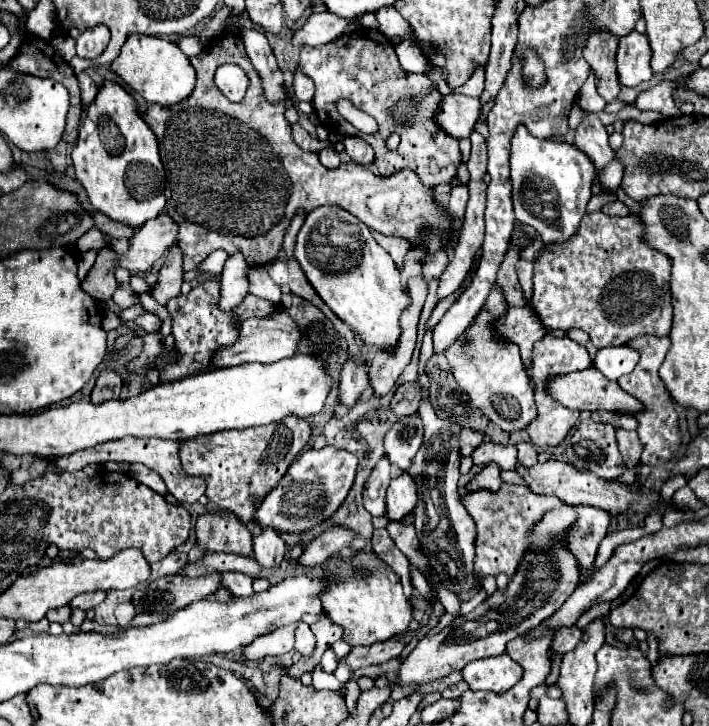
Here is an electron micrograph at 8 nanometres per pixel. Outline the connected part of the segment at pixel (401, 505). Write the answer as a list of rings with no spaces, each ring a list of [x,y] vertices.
[[[401,474],[399,478],[393,478],[387,490],[385,506],[387,506],[387,518],[389,520],[405,520],[407,514],[413,512],[417,500],[415,500],[415,484],[409,474]]]

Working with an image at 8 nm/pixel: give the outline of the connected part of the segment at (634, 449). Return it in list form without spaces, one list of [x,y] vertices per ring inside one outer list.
[[[617,428],[617,444],[619,444],[619,452],[625,460],[625,464],[631,468],[639,462],[641,456],[641,442],[637,438],[637,432],[629,432],[623,428]]]

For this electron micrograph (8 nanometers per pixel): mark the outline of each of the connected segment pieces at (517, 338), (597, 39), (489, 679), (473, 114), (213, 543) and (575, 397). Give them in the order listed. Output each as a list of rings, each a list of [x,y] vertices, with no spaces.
[[[509,306],[507,314],[495,324],[495,332],[501,338],[505,338],[521,348],[521,358],[529,372],[529,368],[531,368],[529,358],[533,352],[533,344],[547,334],[545,328],[541,332],[541,322],[537,320],[537,314],[529,306],[525,306],[525,308]]]
[[[593,30],[583,48],[583,58],[591,64],[597,80],[597,92],[605,102],[611,102],[619,96],[619,80],[615,70],[615,52],[619,38],[607,30]]]
[[[501,654],[477,660],[465,666],[461,674],[471,690],[491,690],[495,694],[503,694],[521,680],[523,668],[513,662],[507,654]]]
[[[447,94],[439,102],[439,108],[433,116],[435,124],[455,140],[469,138],[473,132],[473,124],[477,122],[479,98],[469,98],[463,94]]]
[[[203,514],[197,518],[195,524],[197,546],[205,552],[225,552],[225,554],[239,554],[251,556],[251,532],[245,524],[241,524],[233,514],[217,516],[217,514]]]
[[[587,368],[581,372],[573,372],[573,374],[565,374],[565,376],[555,376],[555,380],[549,380],[549,394],[561,402],[565,408],[569,410],[607,410],[607,412],[627,412],[627,414],[637,414],[643,412],[643,404],[639,404],[631,394],[627,394],[625,390],[621,390],[621,386],[617,382],[605,380],[605,376],[601,376],[601,372],[597,372],[597,368]]]

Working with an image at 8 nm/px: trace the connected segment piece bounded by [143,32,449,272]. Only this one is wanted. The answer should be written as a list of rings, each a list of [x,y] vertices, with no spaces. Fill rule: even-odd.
[[[223,32],[211,44],[203,48],[199,56],[189,58],[191,66],[197,72],[197,84],[189,98],[173,104],[173,106],[159,106],[147,104],[143,112],[143,120],[149,124],[153,134],[159,142],[159,154],[167,172],[167,214],[177,220],[179,224],[179,240],[177,246],[183,252],[183,270],[195,270],[199,264],[217,248],[225,250],[227,254],[243,252],[249,266],[263,266],[275,260],[277,250],[283,244],[285,230],[295,214],[295,210],[303,208],[311,212],[321,204],[335,204],[363,220],[371,230],[389,236],[403,236],[409,238],[413,246],[421,244],[427,252],[443,248],[445,236],[449,236],[449,222],[447,210],[437,206],[433,200],[431,188],[423,186],[415,172],[401,170],[389,178],[373,174],[369,168],[347,162],[341,164],[337,170],[325,170],[319,162],[315,152],[303,152],[291,138],[291,126],[283,118],[285,104],[271,106],[261,96],[261,82],[255,68],[249,64],[249,56],[245,56],[243,40],[239,34]],[[219,62],[233,62],[245,70],[251,84],[245,98],[237,104],[229,102],[213,82],[213,70],[217,70]]]

